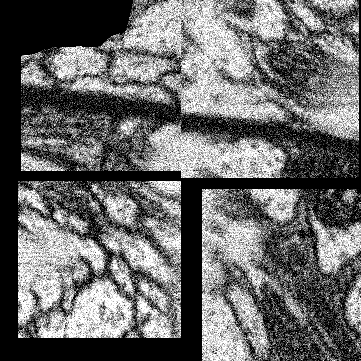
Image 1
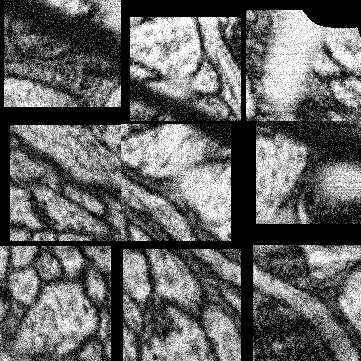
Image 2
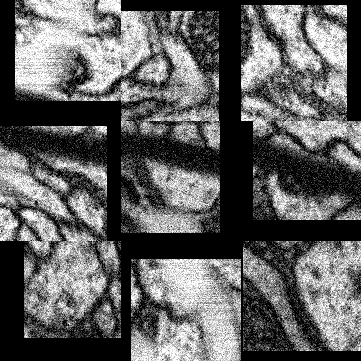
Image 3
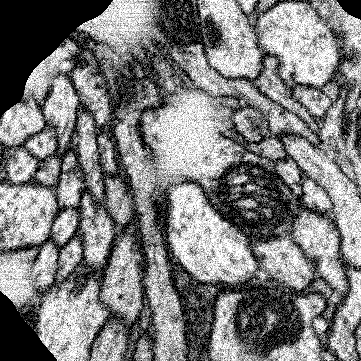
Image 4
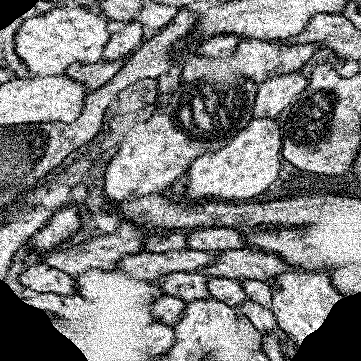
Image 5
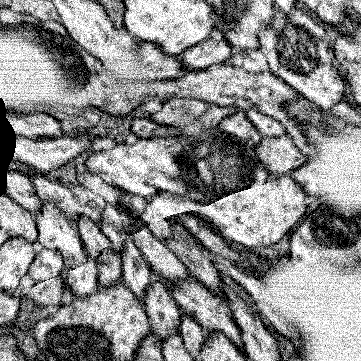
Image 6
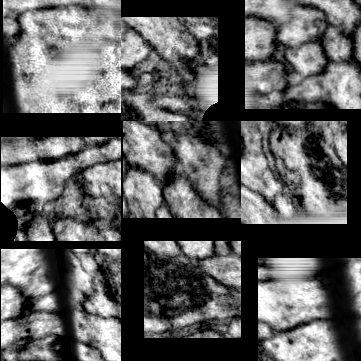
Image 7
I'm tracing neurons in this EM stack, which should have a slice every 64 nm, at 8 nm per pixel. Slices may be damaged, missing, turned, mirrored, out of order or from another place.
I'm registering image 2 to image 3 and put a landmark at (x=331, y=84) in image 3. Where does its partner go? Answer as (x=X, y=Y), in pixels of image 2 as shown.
(x=357, y=98)

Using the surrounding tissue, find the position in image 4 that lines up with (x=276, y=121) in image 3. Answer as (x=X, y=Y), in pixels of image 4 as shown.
(x=341, y=219)

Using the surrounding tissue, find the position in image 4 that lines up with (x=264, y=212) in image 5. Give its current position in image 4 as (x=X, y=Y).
(x=154, y=257)

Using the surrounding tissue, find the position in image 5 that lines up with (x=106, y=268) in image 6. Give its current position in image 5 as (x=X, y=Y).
(x=171, y=313)

